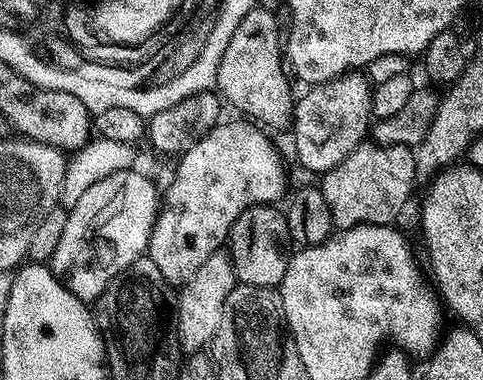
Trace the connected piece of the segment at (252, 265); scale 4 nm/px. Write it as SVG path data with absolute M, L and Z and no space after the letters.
M265 203L244 209L244 213L240 213L240 217L236 217L232 225L228 249L238 283L278 287L288 269L292 254L292 240L285 214L277 206Z

